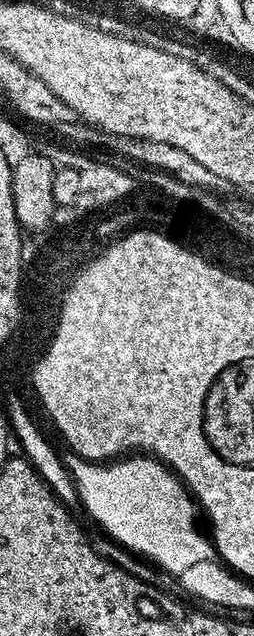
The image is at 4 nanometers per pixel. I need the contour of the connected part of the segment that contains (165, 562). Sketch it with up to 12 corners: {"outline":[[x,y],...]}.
{"outline":[[148,451],[62,460],[80,505],[173,575],[214,556],[201,506]]}

